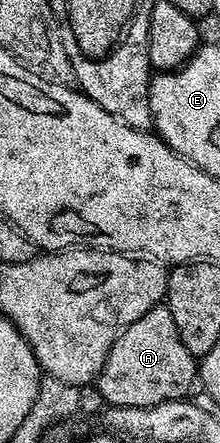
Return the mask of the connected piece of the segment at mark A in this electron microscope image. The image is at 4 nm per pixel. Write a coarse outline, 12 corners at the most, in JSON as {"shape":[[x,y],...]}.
{"shape":[[167,304],[123,330],[95,389],[108,406],[189,397],[197,359]]}

